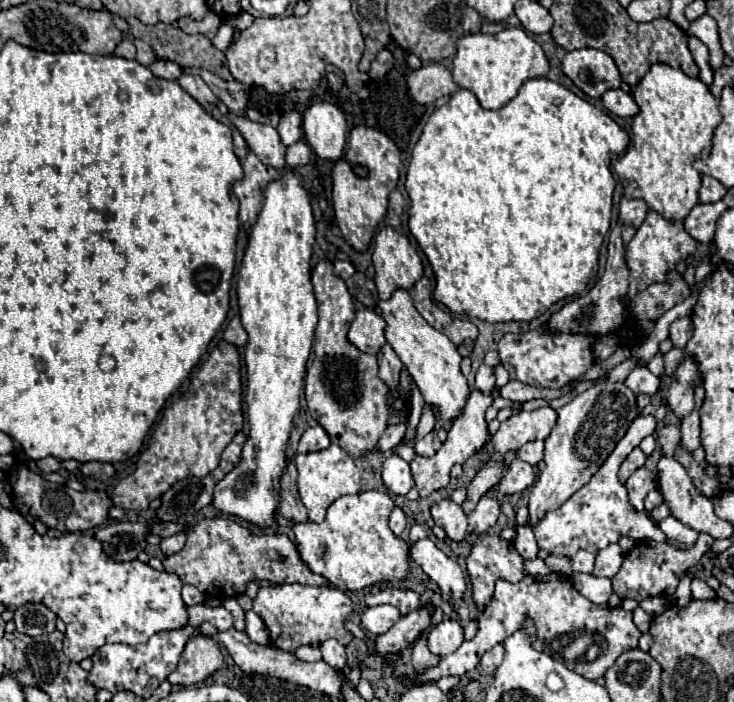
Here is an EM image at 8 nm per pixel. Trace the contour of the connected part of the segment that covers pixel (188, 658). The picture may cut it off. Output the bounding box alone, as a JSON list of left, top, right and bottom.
[167,634,223,686]

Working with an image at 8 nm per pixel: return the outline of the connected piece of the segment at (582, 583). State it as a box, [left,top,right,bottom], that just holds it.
[571,572,611,606]

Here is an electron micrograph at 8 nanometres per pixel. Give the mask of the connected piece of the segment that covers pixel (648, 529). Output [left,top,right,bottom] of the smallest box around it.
[533,416,667,558]

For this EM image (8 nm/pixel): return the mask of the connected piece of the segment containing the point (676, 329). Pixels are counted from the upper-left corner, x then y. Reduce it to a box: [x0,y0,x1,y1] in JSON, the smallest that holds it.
[669,316,693,348]

